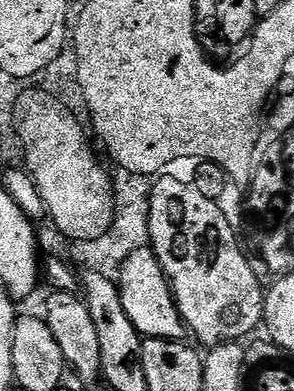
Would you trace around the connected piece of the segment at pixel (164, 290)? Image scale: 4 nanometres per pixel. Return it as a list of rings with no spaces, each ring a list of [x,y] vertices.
[[[146,247],[127,255],[119,270],[119,288],[123,307],[131,323],[135,323],[142,338],[158,337],[168,341],[179,341],[186,336],[185,320],[177,309],[177,300],[173,297],[173,288],[165,278],[159,259],[152,248]]]

